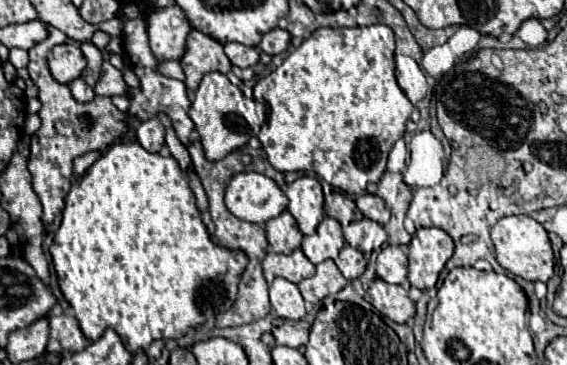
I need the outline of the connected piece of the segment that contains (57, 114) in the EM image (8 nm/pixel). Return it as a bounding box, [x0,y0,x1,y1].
[27,25,129,223]

